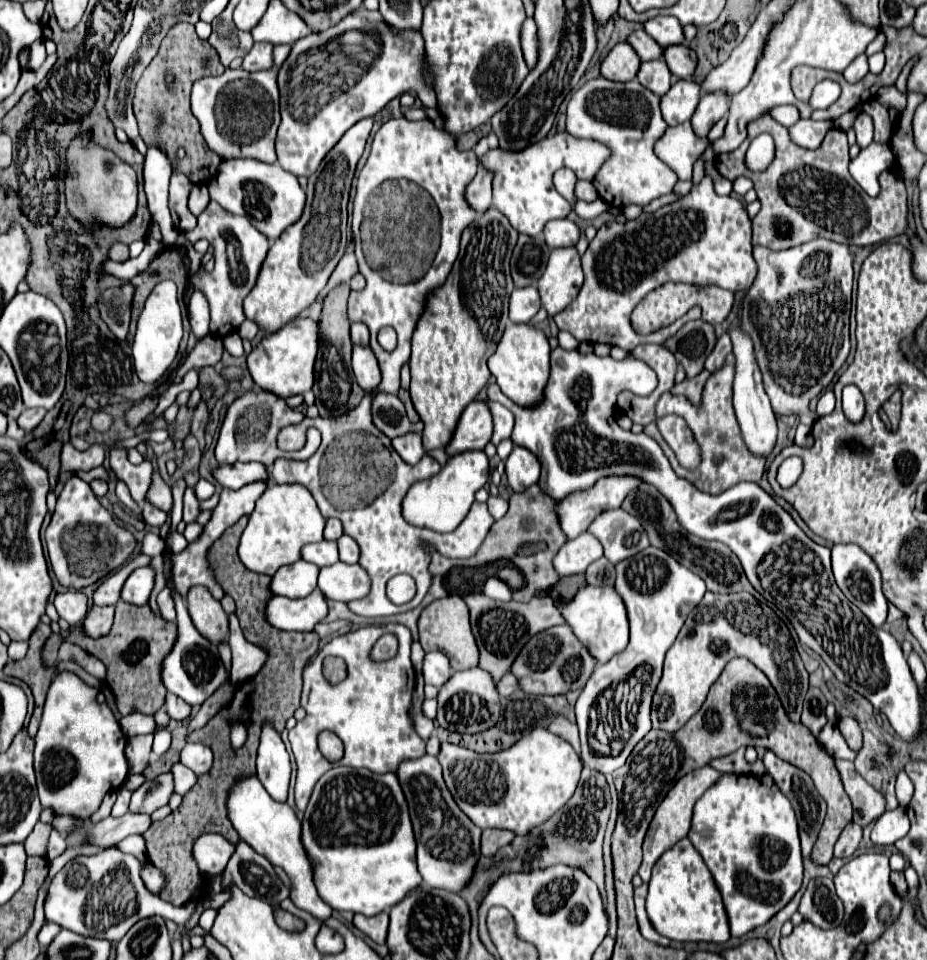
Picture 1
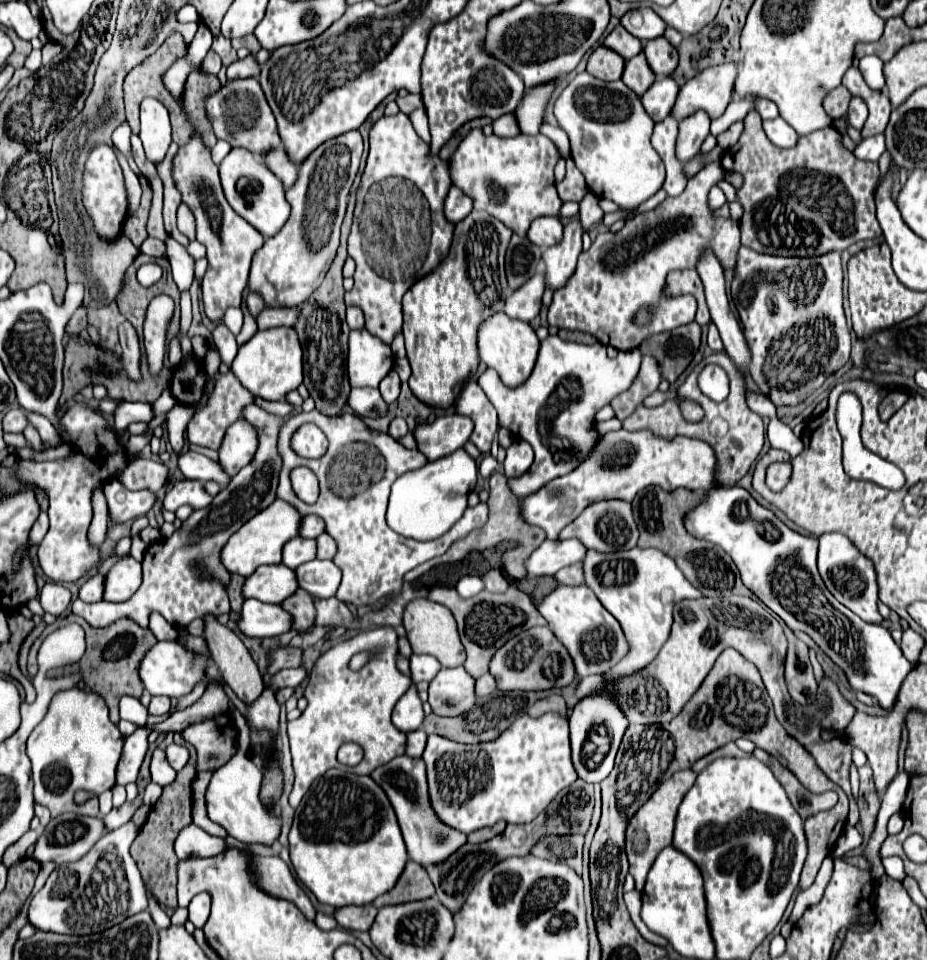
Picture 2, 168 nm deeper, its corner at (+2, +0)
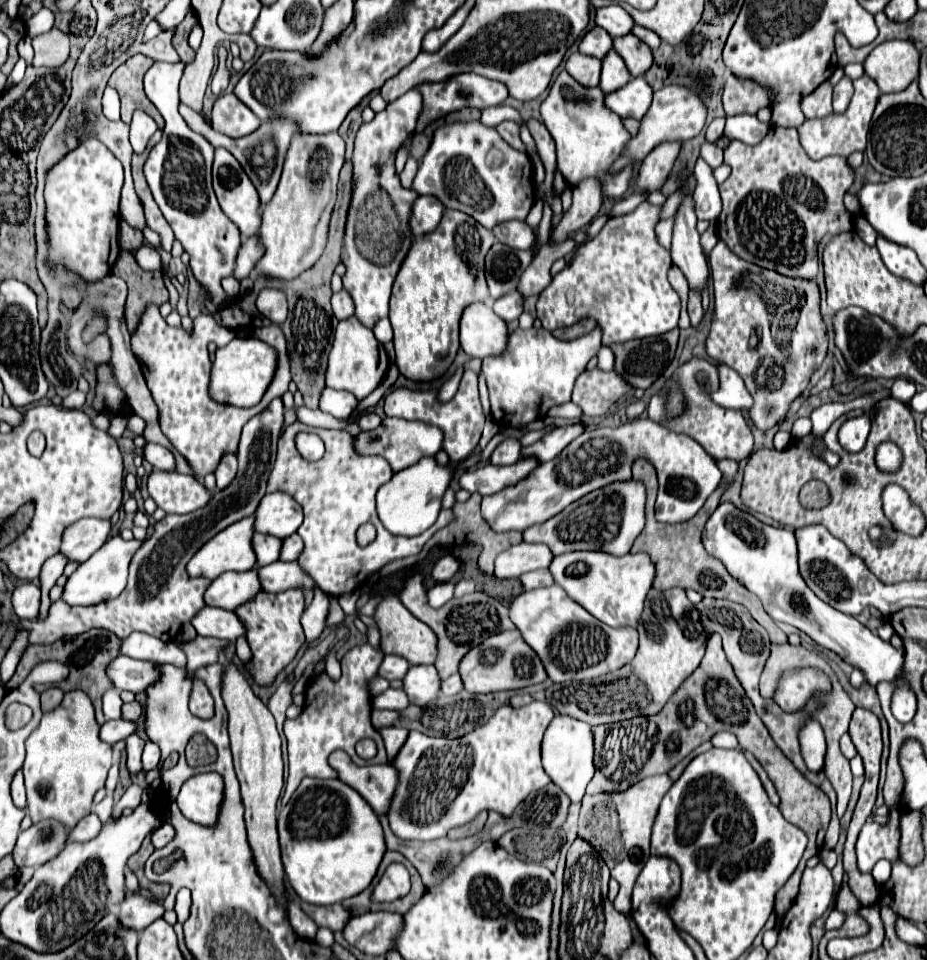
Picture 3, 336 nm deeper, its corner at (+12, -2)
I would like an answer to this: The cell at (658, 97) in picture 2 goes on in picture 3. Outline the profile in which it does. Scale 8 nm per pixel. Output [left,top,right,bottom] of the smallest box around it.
[606,77,652,119]

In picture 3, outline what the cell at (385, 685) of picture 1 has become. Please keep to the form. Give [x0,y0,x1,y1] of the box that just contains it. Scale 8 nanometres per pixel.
[282,643,386,805]

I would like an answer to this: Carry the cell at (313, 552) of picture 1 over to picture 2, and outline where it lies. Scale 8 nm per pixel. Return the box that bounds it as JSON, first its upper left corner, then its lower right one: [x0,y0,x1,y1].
[282,537,316,567]

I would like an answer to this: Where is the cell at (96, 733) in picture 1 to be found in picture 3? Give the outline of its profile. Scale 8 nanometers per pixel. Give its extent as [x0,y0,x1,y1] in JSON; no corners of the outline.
[26,691,112,829]

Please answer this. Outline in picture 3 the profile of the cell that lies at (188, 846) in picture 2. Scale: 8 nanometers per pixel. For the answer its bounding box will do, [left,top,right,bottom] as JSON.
[152,823,174,849]

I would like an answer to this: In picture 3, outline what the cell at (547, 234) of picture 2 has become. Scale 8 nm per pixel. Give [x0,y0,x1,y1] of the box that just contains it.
[492,221,534,249]

